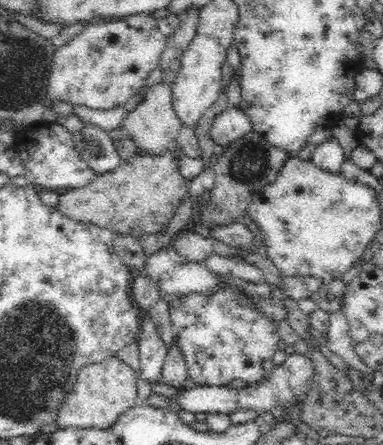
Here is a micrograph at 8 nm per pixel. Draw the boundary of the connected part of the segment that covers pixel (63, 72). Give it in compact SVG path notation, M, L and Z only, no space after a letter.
M151 13L114 18L102 24L89 23L72 40L56 49L46 90L46 106L58 100L84 105L94 110L123 106L143 85L148 74L158 68L167 42Z

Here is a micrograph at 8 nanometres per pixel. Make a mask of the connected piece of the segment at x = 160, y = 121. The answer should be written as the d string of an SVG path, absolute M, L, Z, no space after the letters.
M160 81L148 87L137 106L127 112L126 119L121 126L124 132L123 138L128 136L134 140L136 148L152 153L152 155L163 153L168 146L173 144L183 127L174 112L172 85L173 83Z

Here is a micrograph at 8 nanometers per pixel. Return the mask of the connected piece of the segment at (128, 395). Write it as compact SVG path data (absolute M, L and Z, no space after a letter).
M117 357L104 363L88 364L83 367L78 379L61 401L56 416L59 428L110 428L120 415L138 404L137 383L139 374Z

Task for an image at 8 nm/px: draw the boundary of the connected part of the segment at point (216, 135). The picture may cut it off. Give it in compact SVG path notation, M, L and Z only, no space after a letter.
M229 106L226 110L217 114L209 129L209 135L214 144L220 144L223 148L238 137L253 131L250 118L240 107Z

